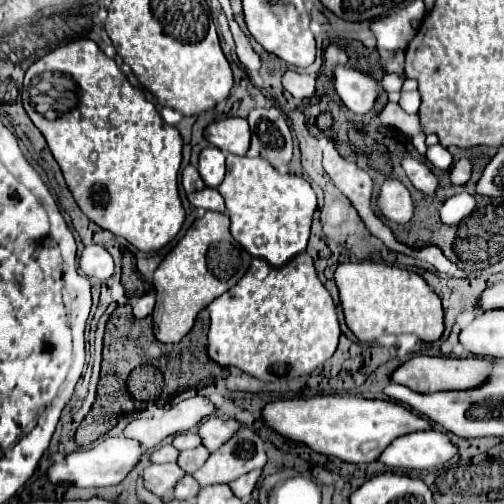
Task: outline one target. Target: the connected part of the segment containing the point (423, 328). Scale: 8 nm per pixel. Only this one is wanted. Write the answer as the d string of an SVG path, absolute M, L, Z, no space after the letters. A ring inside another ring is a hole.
M346 262L336 268L334 280L340 290L346 324L360 342L372 342L384 332L416 334L424 342L434 342L444 332L440 298L416 272L382 262Z

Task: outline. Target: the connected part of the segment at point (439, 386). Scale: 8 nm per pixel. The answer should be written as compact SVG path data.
M418 356L402 364L394 374L392 380L396 384L404 384L416 392L436 392L436 390L462 390L474 388L482 384L488 376L490 362L484 358L432 358L432 356Z

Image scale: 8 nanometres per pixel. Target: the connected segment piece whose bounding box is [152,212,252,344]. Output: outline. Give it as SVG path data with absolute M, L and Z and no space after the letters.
M206 212L198 218L172 252L162 260L154 272L156 308L152 314L154 336L164 344L180 342L200 310L204 310L214 298L230 290L248 270L252 256L230 236L230 220L220 212Z

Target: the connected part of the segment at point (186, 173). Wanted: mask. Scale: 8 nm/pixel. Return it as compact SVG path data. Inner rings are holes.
M186 166L182 170L182 186L184 186L186 194L204 188L204 182L202 182L202 178L200 178L200 174L198 174L198 170L194 166Z

